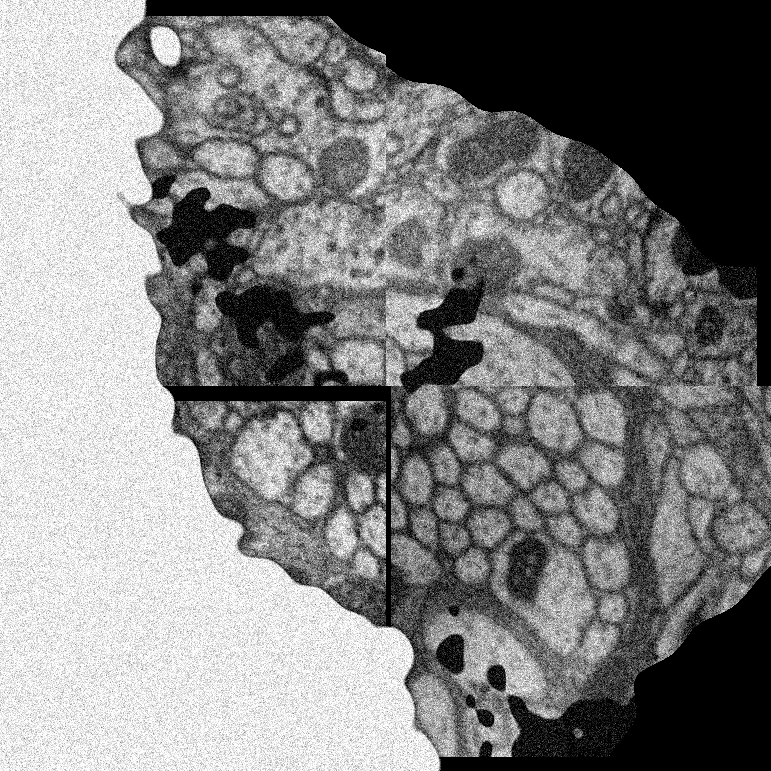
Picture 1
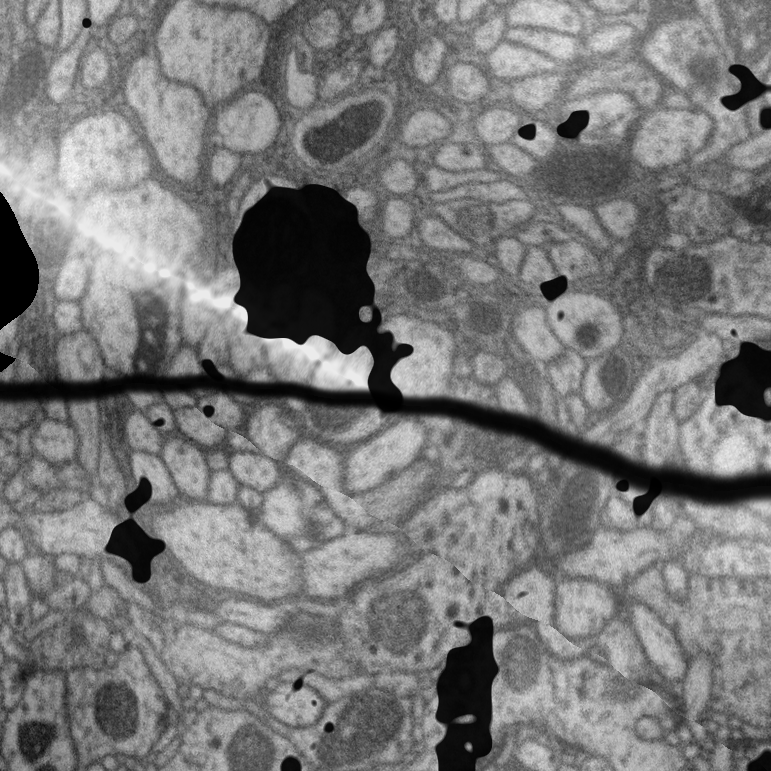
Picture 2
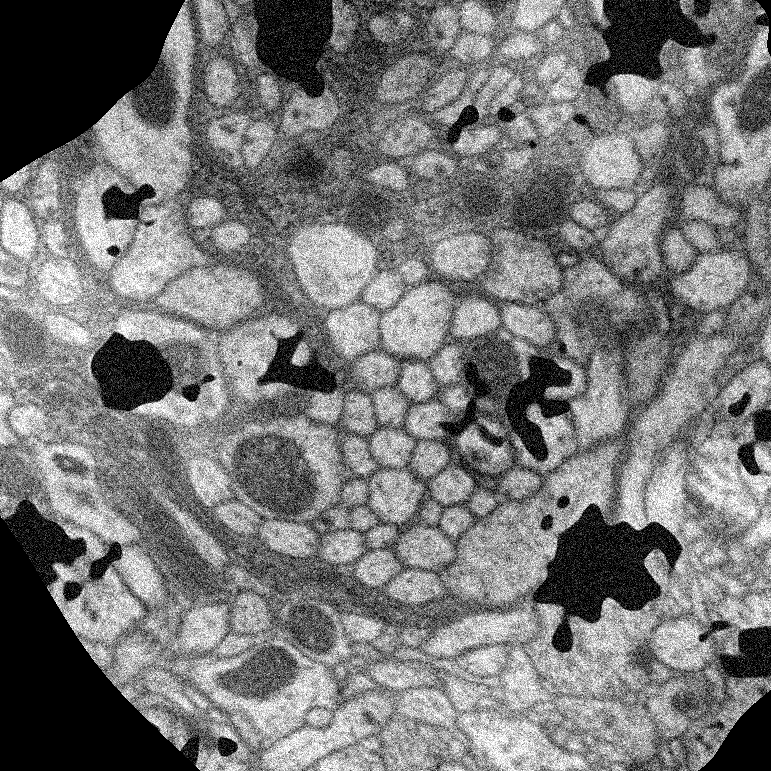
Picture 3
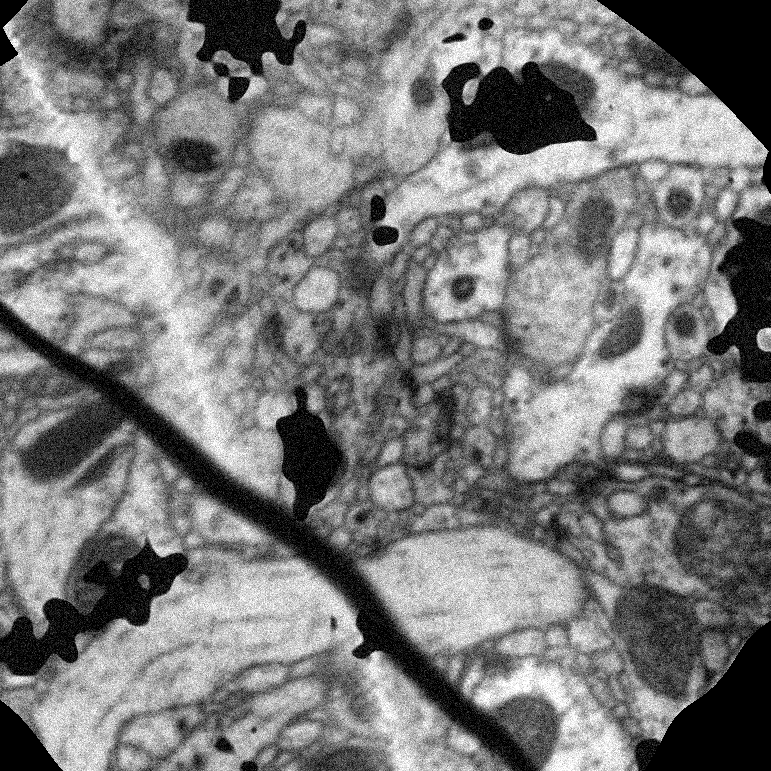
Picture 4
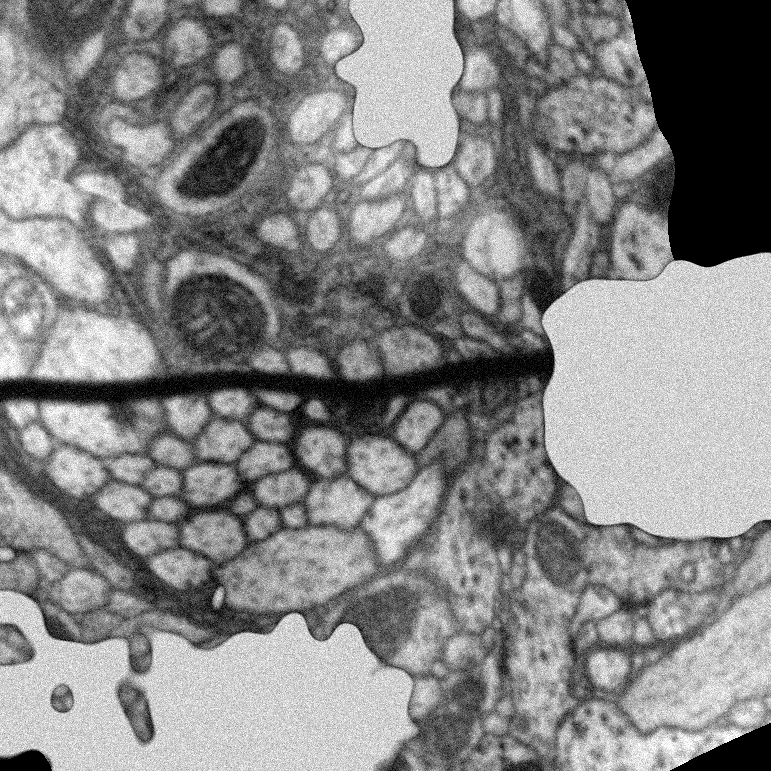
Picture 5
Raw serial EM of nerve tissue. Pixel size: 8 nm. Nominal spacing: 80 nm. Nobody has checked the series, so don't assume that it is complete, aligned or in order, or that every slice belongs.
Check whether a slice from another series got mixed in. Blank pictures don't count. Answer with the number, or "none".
4

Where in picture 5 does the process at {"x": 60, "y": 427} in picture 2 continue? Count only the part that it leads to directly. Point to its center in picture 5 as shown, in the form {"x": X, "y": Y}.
{"x": 83, "y": 590}

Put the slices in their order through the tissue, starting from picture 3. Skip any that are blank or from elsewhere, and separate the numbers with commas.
3, 5, 1, 2

